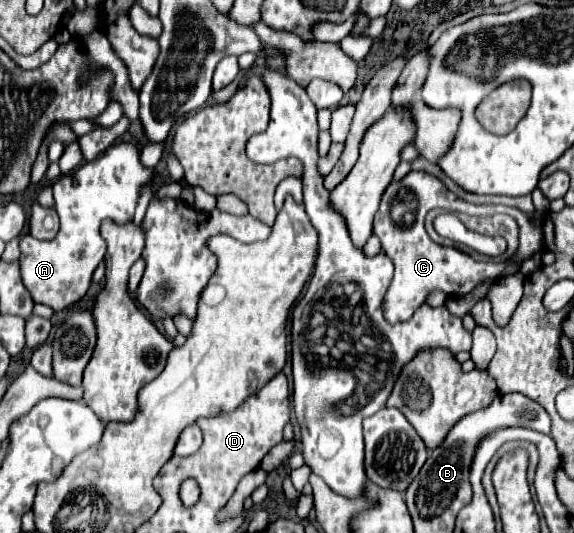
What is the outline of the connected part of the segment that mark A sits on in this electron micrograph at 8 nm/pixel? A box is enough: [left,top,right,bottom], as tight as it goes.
[20,143,154,311]

